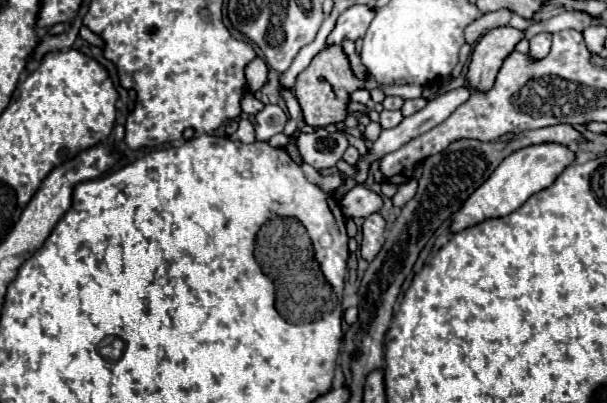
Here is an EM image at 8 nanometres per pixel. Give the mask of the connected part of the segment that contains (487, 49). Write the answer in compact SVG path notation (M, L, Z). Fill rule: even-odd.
M511 26L489 30L473 48L465 84L471 86L471 90L487 92L495 82L495 76L503 64L503 58L509 52L513 52L515 44L521 38L523 38L523 32Z

